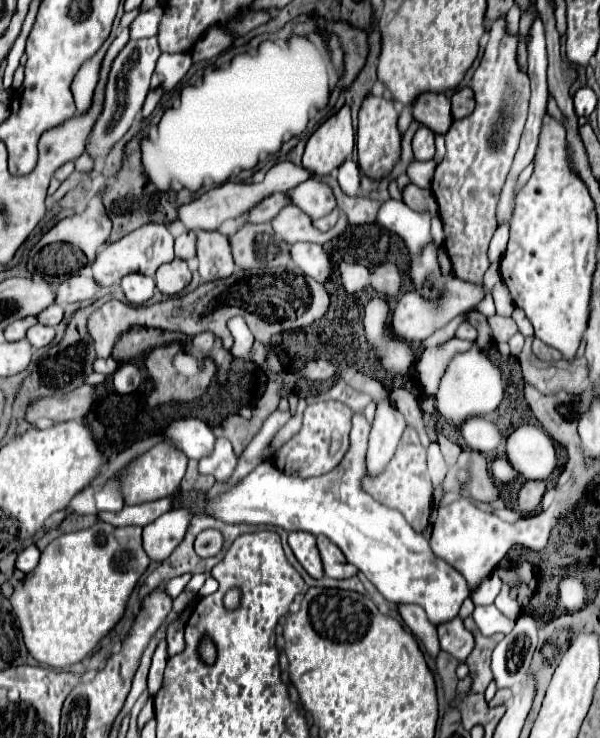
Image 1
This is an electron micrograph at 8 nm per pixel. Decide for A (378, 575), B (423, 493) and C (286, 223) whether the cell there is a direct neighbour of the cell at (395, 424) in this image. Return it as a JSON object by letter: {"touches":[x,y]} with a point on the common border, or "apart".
{"A":{"touches":[367,449]},"B":{"touches":[392,457]},"C":"apart"}

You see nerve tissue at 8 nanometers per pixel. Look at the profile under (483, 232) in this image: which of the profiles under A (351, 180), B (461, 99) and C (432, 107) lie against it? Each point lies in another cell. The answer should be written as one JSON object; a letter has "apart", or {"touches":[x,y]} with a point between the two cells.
{"A":"apart","B":{"touches":[473,108]},"C":{"touches":[449,128]}}

